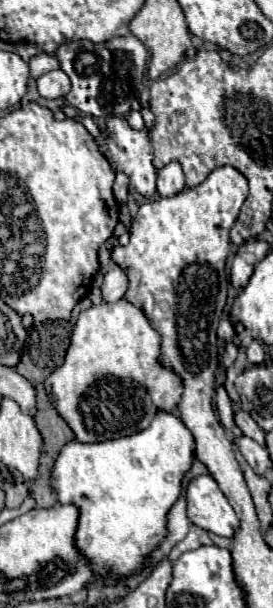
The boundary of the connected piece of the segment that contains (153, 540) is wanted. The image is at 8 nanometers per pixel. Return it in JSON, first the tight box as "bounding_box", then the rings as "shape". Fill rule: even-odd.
{"bounding_box":[51,411,195,575],"shape":[[[157,411],[151,425],[131,437],[119,437],[101,443],[67,443],[53,467],[51,485],[59,495],[59,503],[73,503],[79,507],[79,527],[75,535],[77,549],[93,563],[95,575],[129,575],[137,571],[145,557],[165,539],[167,535],[167,513],[181,493],[181,479],[191,467],[195,439],[183,425],[179,415]]]}

